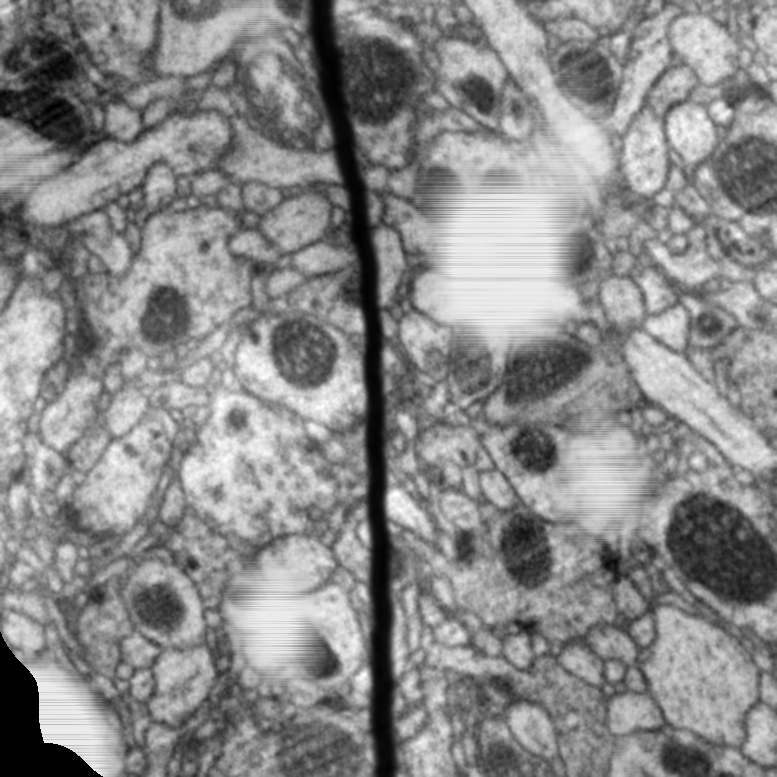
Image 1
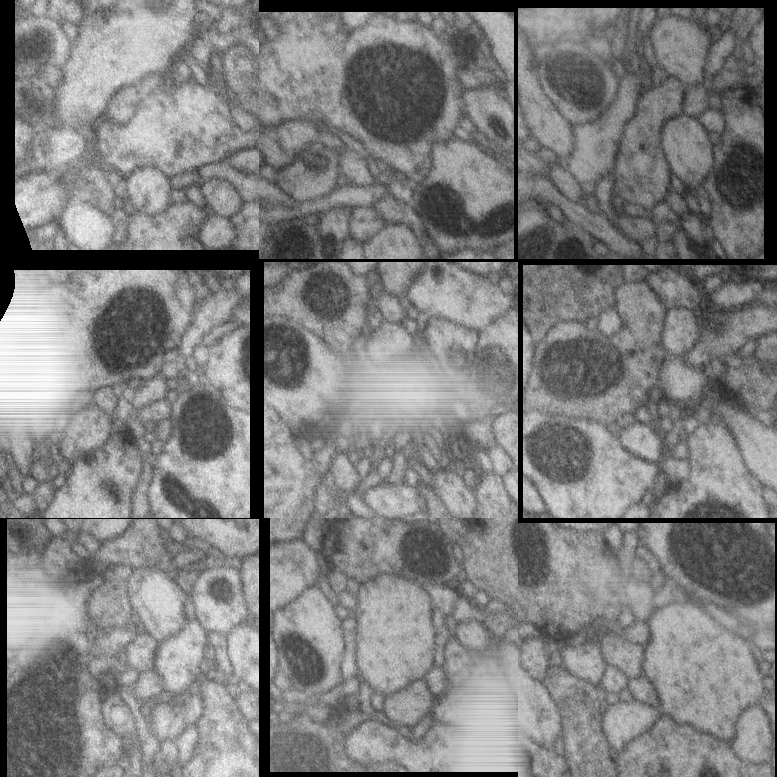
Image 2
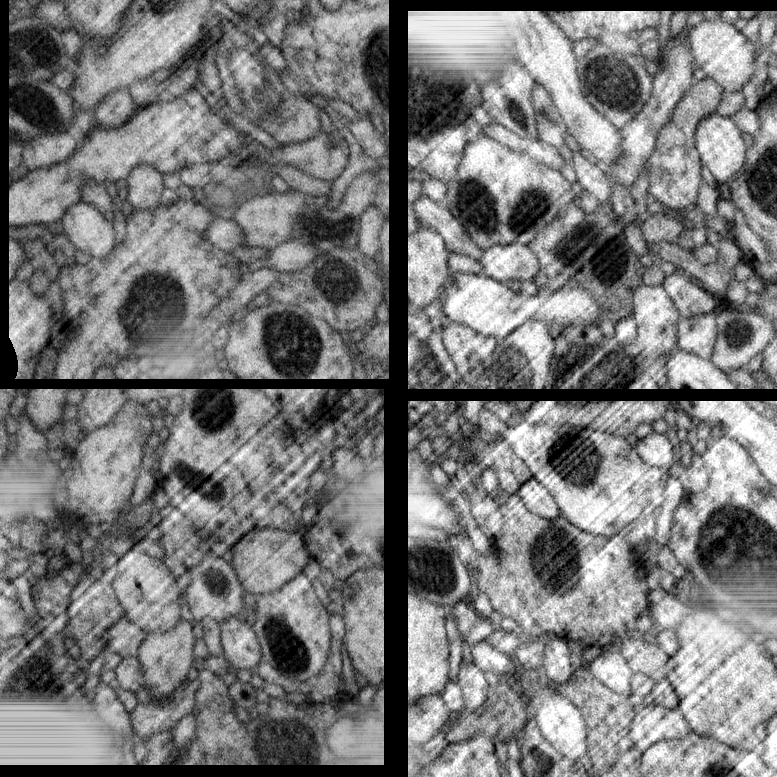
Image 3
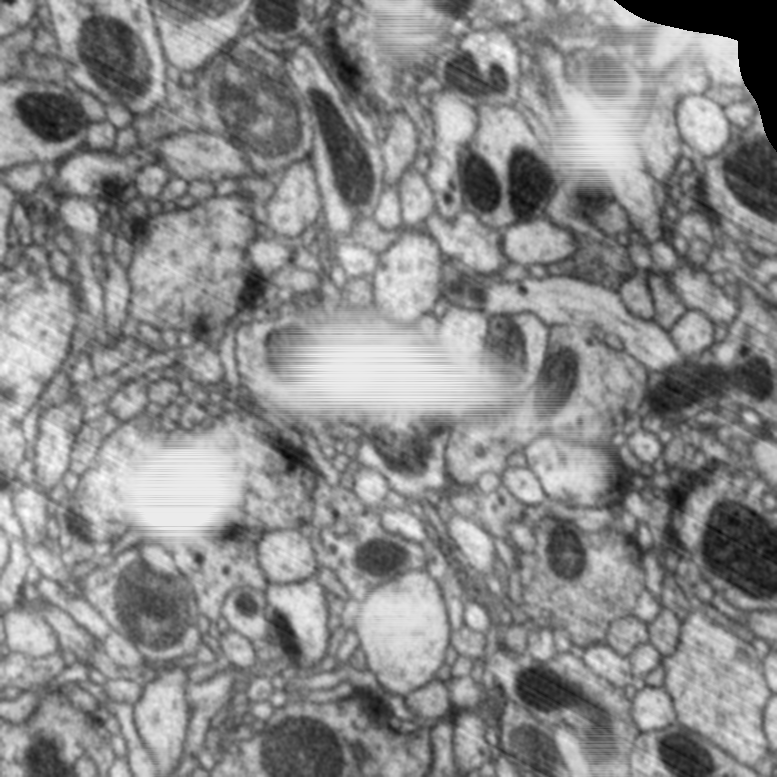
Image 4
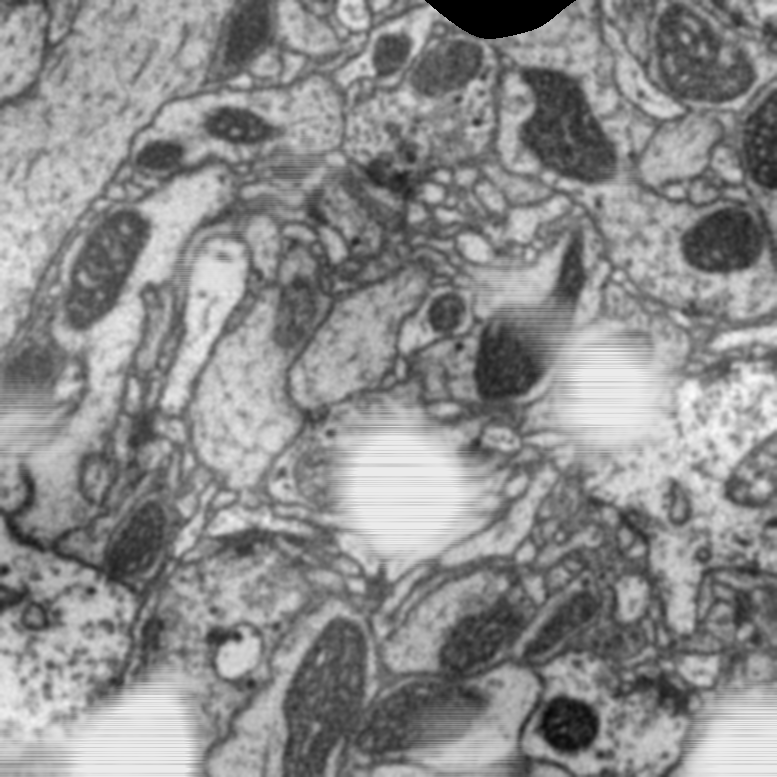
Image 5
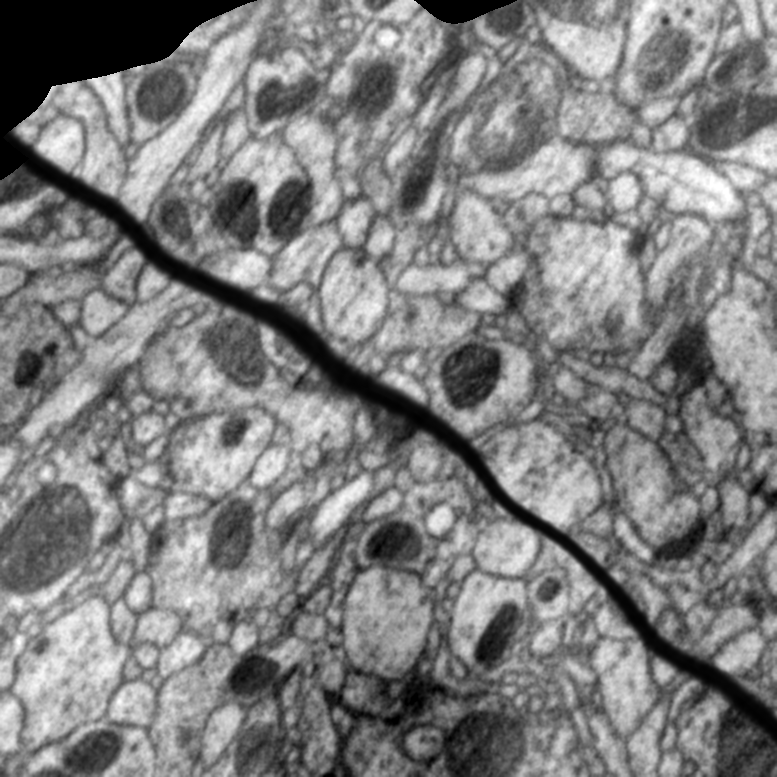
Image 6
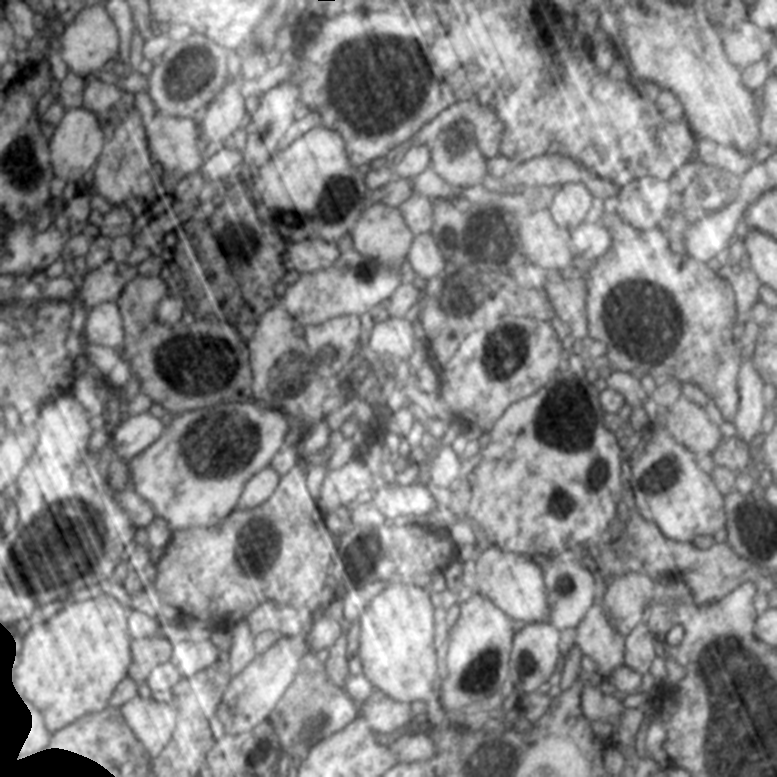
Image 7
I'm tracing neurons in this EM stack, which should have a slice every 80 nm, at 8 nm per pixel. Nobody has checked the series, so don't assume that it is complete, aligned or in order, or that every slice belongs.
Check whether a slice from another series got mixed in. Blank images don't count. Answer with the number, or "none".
5

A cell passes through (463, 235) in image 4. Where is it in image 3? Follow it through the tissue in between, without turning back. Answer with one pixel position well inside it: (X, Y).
(430, 215)

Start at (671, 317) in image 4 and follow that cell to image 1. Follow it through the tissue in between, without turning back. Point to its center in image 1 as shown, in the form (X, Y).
(658, 292)

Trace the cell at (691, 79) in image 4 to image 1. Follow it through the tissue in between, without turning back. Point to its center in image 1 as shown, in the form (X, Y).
(643, 164)

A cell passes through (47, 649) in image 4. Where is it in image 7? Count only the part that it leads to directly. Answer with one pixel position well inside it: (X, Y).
(774, 627)

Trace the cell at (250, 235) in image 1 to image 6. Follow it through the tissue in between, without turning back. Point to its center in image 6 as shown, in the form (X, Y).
(501, 275)

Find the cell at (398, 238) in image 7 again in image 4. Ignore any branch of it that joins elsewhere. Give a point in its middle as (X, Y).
(408, 281)

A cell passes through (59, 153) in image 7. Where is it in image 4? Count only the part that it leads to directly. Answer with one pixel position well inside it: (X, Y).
(701, 124)

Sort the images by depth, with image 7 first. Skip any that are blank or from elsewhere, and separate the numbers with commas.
7, 2, 3, 1, 6, 4

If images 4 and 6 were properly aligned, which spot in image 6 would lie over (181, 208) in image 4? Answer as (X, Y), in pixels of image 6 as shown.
(586, 220)

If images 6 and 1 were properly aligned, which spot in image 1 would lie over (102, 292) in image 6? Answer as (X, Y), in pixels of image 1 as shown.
(675, 310)

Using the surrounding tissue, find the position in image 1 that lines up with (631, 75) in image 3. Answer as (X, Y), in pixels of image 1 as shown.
(601, 66)

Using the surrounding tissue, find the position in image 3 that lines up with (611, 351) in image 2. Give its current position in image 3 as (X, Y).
(626, 356)

